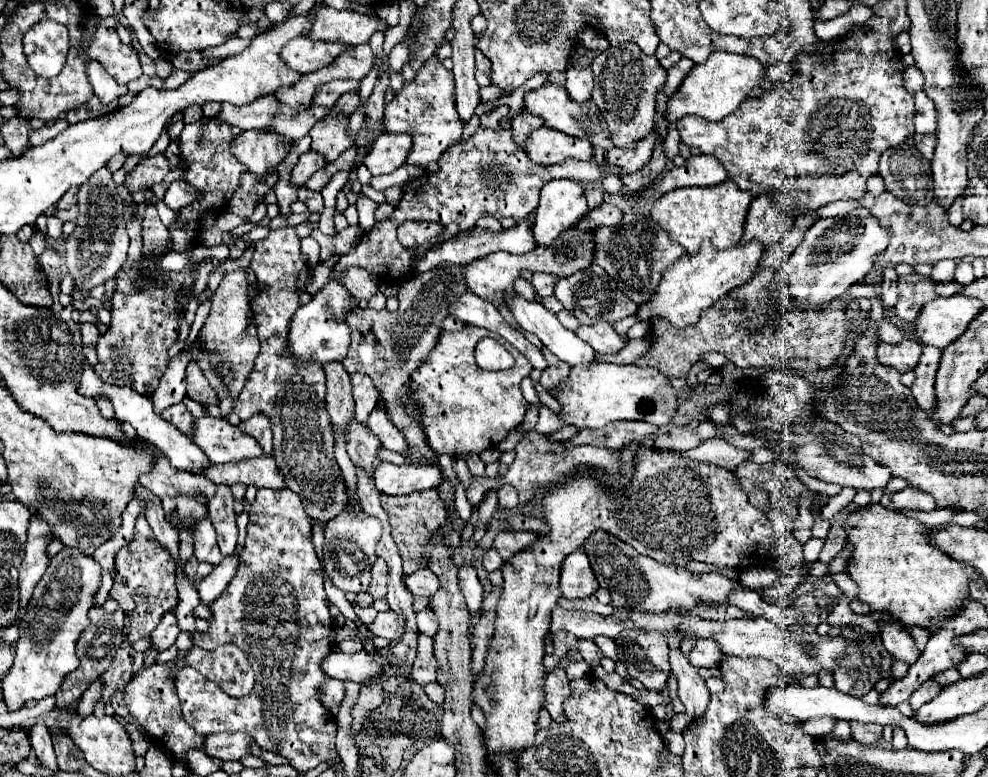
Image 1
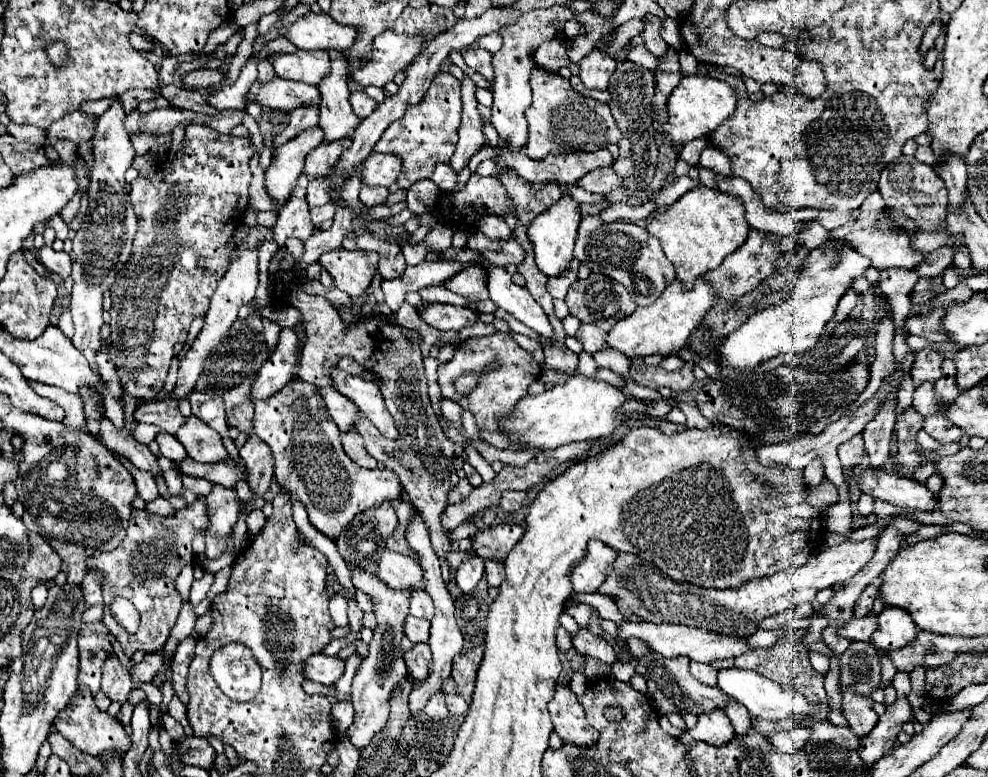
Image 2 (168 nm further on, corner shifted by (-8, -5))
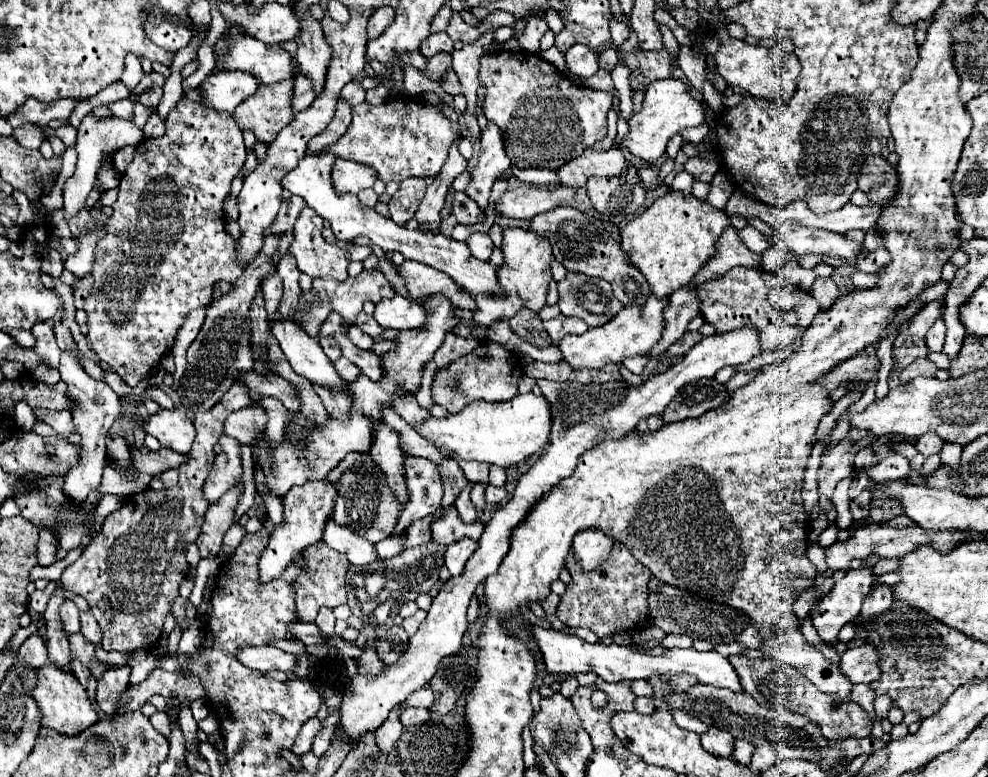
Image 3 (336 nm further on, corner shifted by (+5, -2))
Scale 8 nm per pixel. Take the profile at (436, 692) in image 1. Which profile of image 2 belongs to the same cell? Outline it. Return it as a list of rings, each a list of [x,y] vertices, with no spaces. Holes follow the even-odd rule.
[[[441,692],[435,694],[435,698],[431,698],[431,700],[427,702],[427,706],[425,706],[423,712],[425,712],[429,718],[433,718],[433,720],[445,720],[445,718],[449,716],[449,712],[447,712],[443,694],[441,694]]]

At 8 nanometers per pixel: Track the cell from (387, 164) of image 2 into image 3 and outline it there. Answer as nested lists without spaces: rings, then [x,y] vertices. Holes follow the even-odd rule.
[[[338,159],[334,163],[334,187],[342,193],[360,193],[362,189],[368,189],[376,183],[378,173],[362,163],[348,161],[348,159]]]

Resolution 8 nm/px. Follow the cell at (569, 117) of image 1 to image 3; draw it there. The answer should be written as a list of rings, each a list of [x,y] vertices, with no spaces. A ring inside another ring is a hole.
[[[500,51],[480,59],[480,83],[486,85],[484,115],[502,127],[506,153],[518,169],[558,169],[594,143],[606,139],[606,113],[612,95],[578,87],[564,73],[530,51]]]

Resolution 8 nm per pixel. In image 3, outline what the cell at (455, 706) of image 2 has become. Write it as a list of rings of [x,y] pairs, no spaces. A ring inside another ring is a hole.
[[[426,687],[426,689],[420,689],[420,691],[416,691],[414,695],[410,695],[408,697],[408,701],[406,701],[406,705],[416,705],[416,707],[432,707],[434,705],[434,691],[430,689],[430,687]]]

